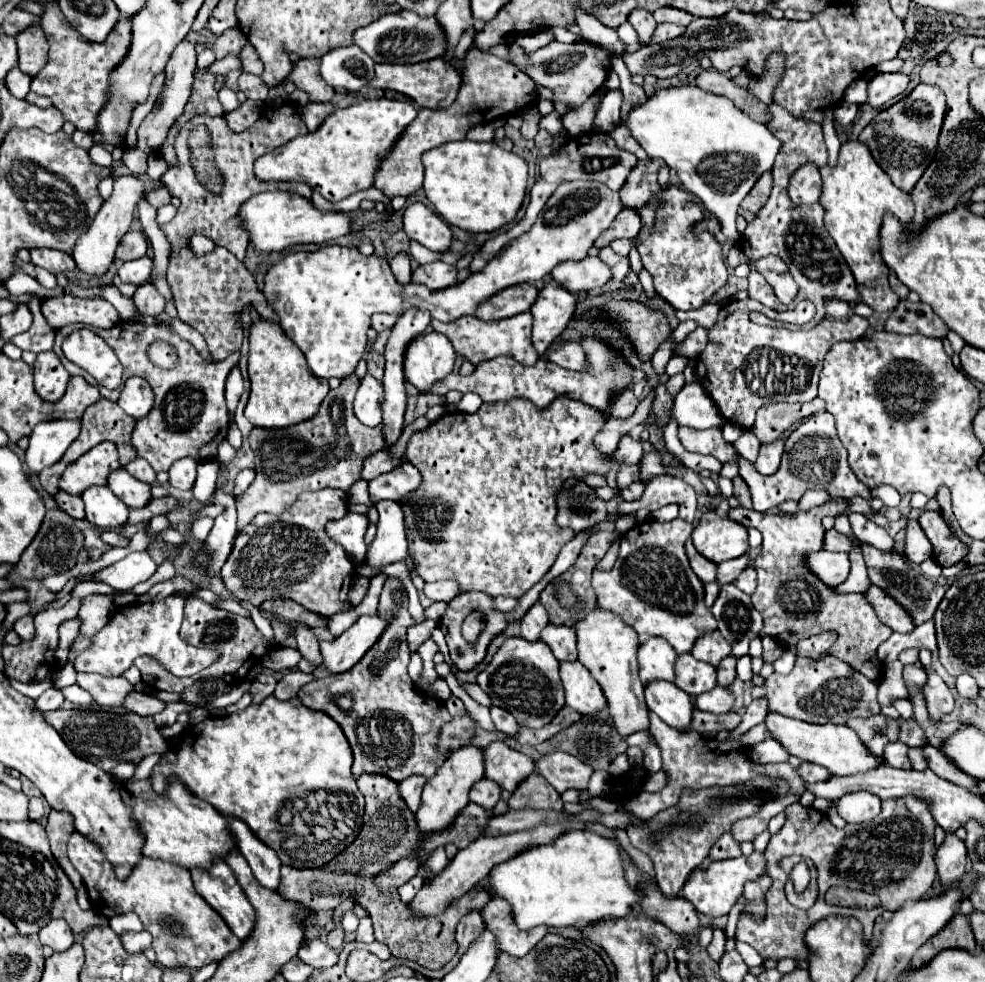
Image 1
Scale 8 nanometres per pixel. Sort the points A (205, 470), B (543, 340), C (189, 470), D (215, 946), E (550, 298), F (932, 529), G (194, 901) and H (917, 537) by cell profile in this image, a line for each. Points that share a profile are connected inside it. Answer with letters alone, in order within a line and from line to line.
A
B E
C
D G
F
H

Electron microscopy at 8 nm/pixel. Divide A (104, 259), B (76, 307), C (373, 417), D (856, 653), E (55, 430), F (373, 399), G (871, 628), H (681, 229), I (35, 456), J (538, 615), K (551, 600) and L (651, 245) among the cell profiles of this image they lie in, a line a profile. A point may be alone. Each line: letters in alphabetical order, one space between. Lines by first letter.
A
B
C F
D G
E I
H L
J
K

